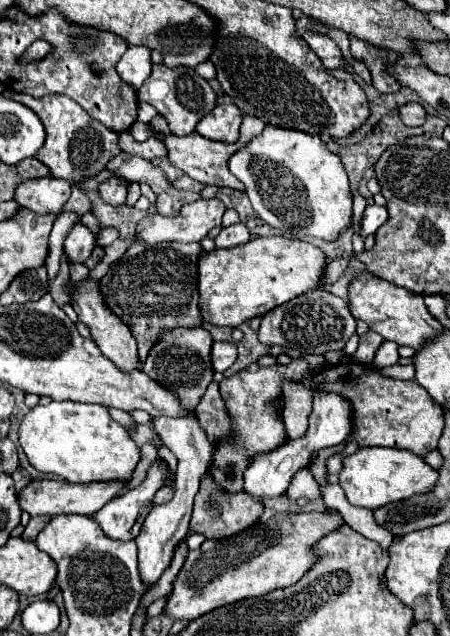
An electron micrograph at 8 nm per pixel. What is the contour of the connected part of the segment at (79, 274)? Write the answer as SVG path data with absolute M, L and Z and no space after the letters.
M67 262L70 268L70 277L73 282L79 282L84 280L89 275L90 270L84 264L78 264L77 262Z

